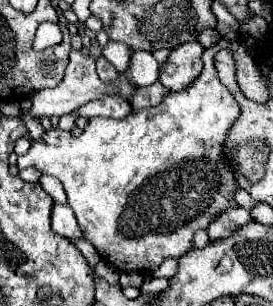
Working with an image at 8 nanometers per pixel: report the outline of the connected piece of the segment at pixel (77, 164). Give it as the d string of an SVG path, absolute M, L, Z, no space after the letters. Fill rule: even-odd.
M220 40L205 49L201 76L187 90L167 94L163 104L139 110L121 120L91 118L81 136L71 136L71 132L53 128L39 140L33 140L29 152L19 158L19 170L35 166L43 174L61 180L67 204L73 208L85 240L95 246L105 262L113 264L121 272L135 270L149 274L165 258L183 256L193 246L191 240L199 228L207 228L219 212L237 206L233 192L239 186L223 158L223 142L233 120L239 116L239 104L219 82L214 65L215 55L227 43L227 40Z

